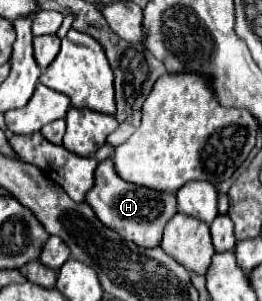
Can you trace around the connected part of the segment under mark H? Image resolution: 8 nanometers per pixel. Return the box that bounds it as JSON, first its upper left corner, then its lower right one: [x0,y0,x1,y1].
[87,160,177,248]

